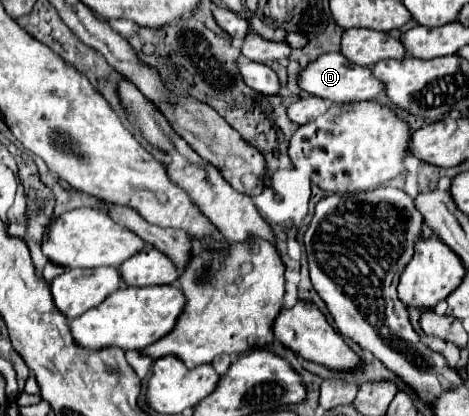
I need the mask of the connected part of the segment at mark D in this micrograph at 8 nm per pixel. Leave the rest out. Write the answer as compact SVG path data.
M329 52L319 56L315 62L311 62L301 74L299 74L299 86L309 96L319 96L325 100L331 100L335 104L349 104L349 102L361 102L361 100L373 100L379 94L385 92L385 84L379 78L373 78L371 68L367 66L353 66L351 62L345 62L345 56L341 52Z

